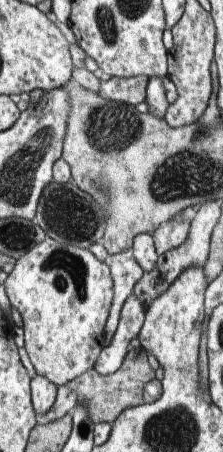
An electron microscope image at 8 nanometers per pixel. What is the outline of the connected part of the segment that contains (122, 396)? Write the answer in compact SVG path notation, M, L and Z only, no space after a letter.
M142 348L128 350L122 366L108 376L102 376L95 368L87 370L80 378L70 380L68 388L72 388L78 394L77 404L86 404L86 412L94 424L112 424L118 420L118 416L123 410L138 406L144 403L142 400L142 388L148 380L154 379L154 372L148 366L146 352Z

